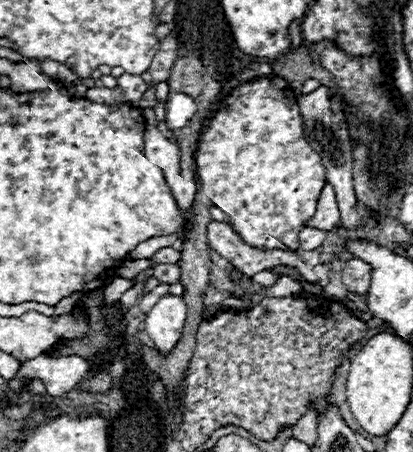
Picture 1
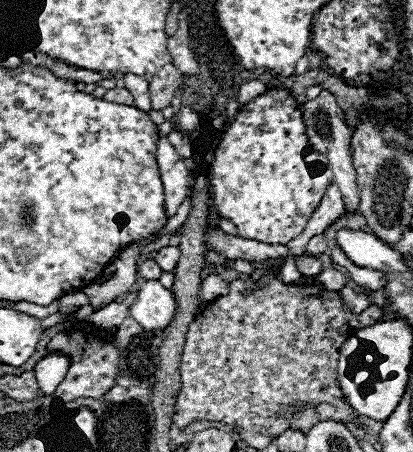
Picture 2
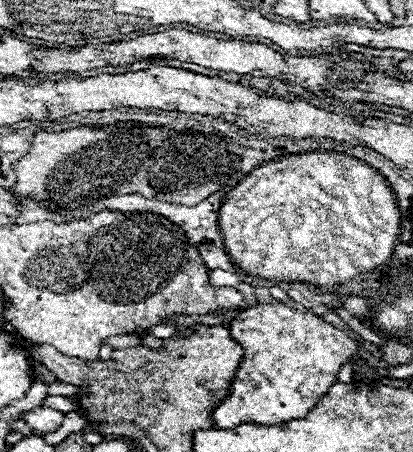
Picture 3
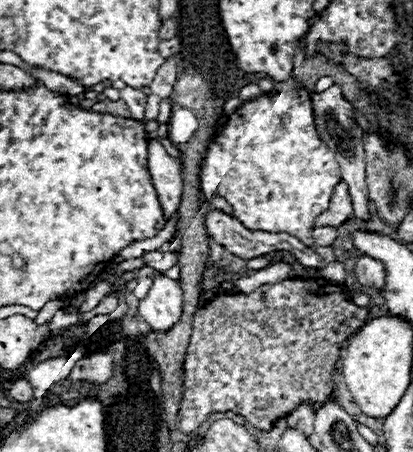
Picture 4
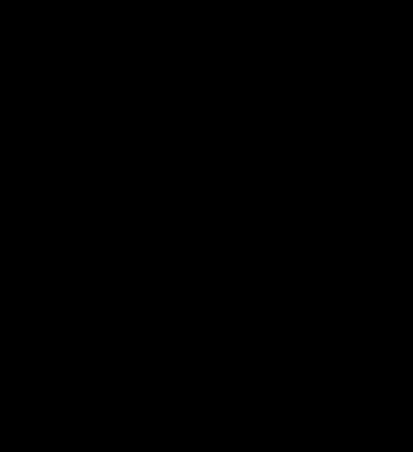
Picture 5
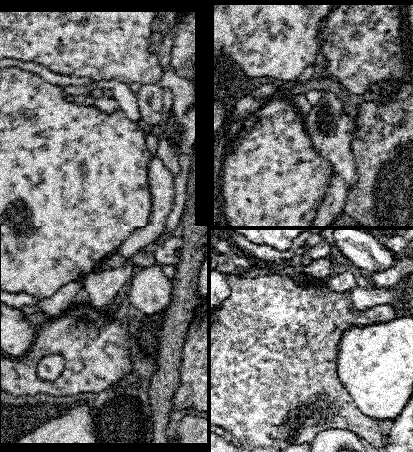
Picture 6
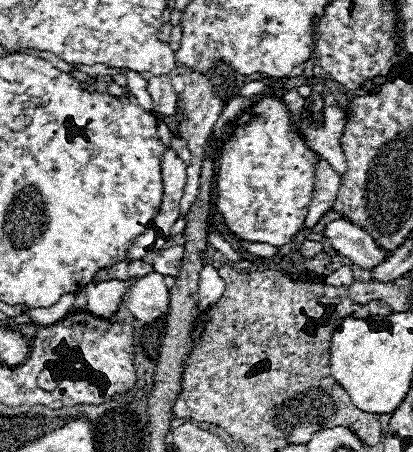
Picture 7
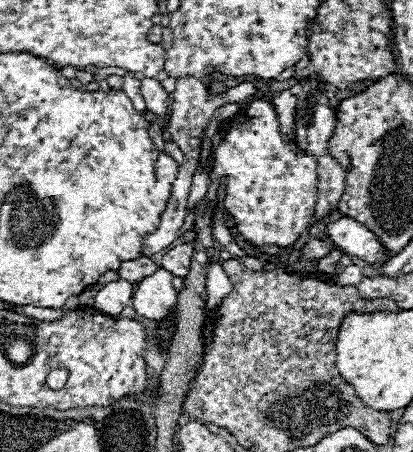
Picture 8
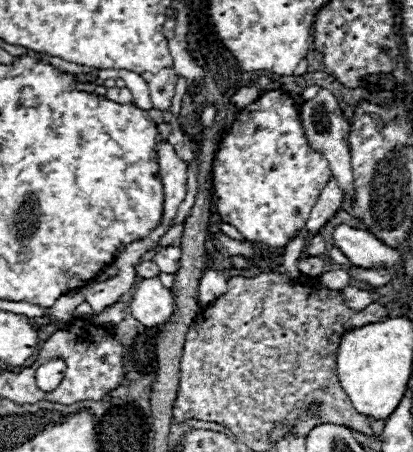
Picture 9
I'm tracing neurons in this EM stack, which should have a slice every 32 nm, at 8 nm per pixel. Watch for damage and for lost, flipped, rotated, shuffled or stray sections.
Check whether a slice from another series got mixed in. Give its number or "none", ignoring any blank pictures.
3

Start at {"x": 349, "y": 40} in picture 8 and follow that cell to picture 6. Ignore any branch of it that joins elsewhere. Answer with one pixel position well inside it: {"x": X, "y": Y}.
{"x": 363, "y": 39}

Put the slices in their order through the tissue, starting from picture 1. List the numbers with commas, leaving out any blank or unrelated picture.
1, 4, 2, 9, 6, 7, 8

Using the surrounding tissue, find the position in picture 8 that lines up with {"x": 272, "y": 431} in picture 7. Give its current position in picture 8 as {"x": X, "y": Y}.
{"x": 280, "y": 430}

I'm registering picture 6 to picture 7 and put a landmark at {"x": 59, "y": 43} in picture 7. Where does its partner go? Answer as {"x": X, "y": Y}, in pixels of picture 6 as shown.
{"x": 47, "y": 55}

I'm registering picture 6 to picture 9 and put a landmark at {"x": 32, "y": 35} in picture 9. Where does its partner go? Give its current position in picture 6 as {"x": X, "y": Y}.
{"x": 20, "y": 47}

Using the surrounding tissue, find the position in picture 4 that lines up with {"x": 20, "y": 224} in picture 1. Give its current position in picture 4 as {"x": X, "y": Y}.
{"x": 5, "y": 227}

